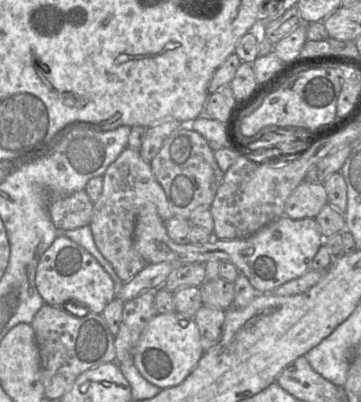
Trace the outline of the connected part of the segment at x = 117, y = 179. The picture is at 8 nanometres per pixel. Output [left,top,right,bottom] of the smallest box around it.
[89,146,174,282]

